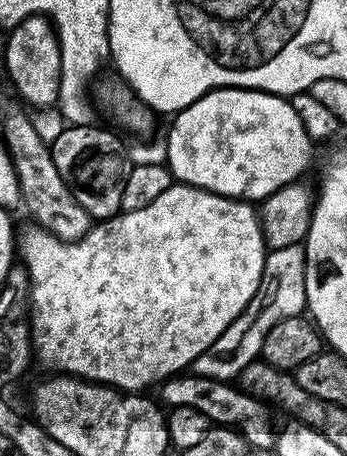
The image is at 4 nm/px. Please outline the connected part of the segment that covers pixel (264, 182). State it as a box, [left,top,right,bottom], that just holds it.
[165,88,315,204]

